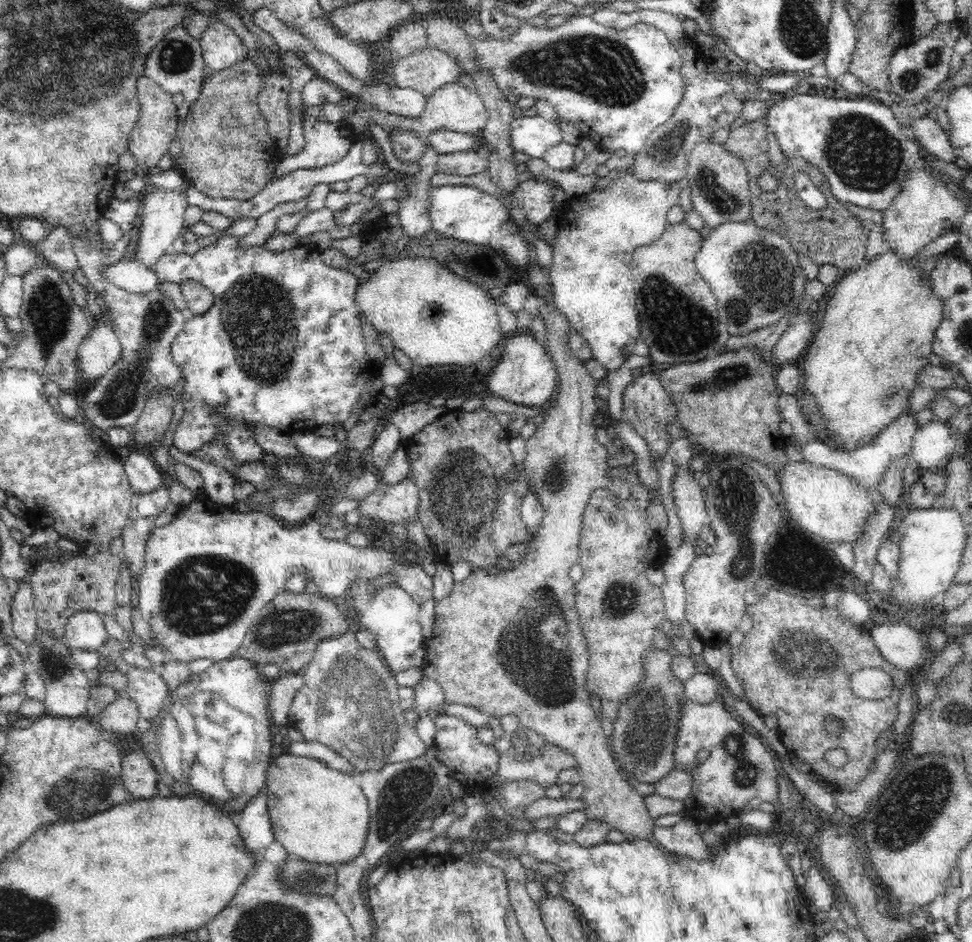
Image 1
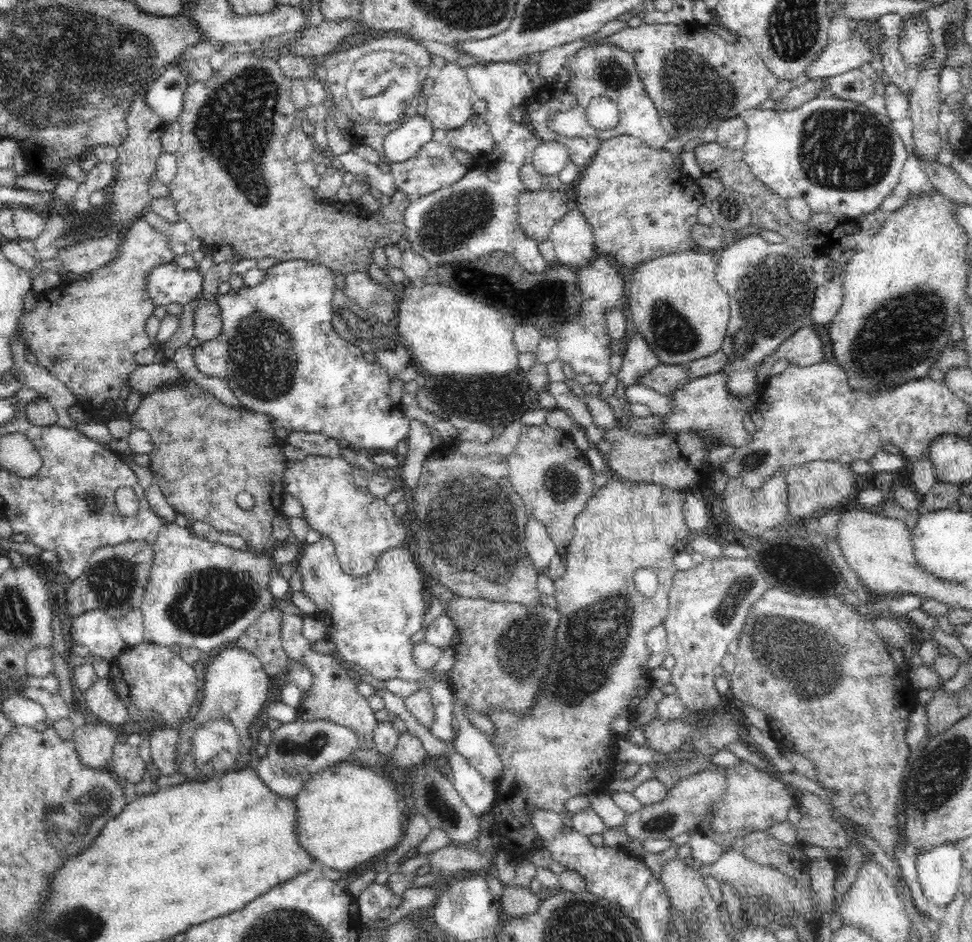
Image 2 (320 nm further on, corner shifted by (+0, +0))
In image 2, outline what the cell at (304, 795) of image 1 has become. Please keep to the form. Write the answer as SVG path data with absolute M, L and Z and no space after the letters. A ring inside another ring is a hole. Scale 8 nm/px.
M342 761L332 764L327 770L308 780L307 784L294 798L299 820L296 824L298 841L318 862L334 870L350 870L362 862L372 860L374 856L385 850L395 849L402 836L402 820L404 820L404 805L401 792L397 786L387 780L378 769L364 767L358 762Z

